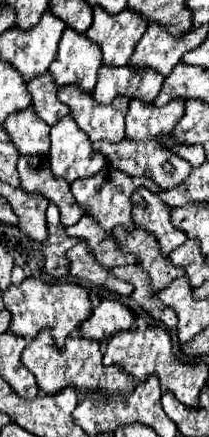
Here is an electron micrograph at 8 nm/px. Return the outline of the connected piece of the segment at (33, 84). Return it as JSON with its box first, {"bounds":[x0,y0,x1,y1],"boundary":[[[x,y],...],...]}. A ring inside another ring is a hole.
{"bounds":[28,73,70,127],"boundary":[[[44,73],[28,83],[28,93],[32,95],[32,107],[38,119],[42,119],[50,127],[70,113],[70,109],[56,99],[56,91],[58,87],[52,81],[50,73]]]}

